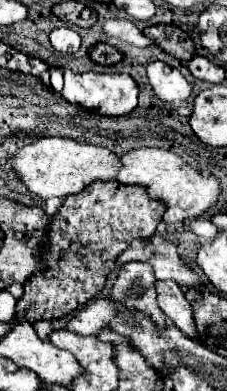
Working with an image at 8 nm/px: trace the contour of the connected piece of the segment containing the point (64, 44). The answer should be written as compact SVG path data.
M64 26L64 28L56 28L50 32L50 42L58 52L72 54L82 46L82 36L74 28Z

